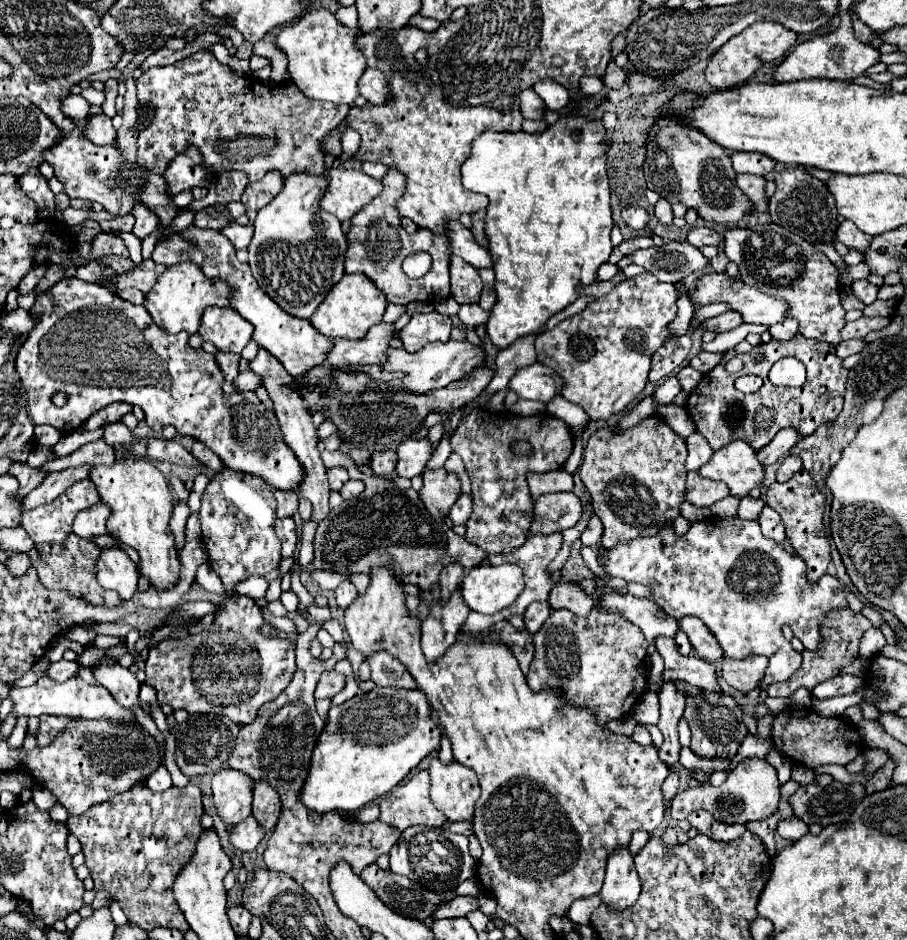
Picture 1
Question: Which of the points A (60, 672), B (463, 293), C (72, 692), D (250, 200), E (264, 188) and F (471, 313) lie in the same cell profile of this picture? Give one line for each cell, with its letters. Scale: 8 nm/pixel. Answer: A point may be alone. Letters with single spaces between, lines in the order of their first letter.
A
B
C
D E
F

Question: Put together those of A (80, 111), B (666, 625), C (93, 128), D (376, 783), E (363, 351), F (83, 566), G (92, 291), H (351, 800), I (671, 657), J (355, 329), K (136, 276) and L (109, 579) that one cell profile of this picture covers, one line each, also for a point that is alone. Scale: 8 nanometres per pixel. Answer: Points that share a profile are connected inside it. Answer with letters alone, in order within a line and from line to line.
A
B
C
D H
E
F
G
I
J
K
L

